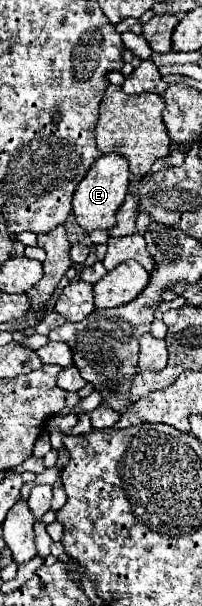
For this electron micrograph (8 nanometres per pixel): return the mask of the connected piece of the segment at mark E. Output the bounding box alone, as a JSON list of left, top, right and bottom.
[72,153,130,231]

